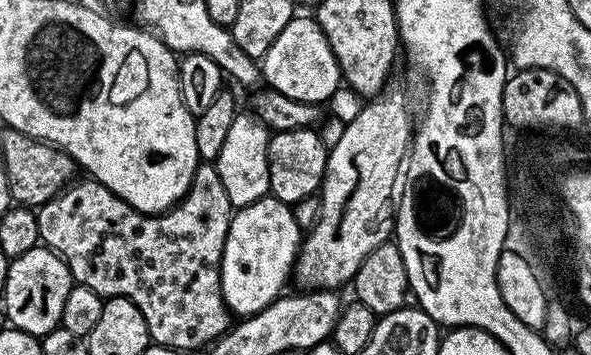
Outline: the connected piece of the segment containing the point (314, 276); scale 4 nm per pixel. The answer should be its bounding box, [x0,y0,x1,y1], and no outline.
[292,90,415,290]

